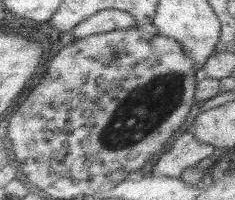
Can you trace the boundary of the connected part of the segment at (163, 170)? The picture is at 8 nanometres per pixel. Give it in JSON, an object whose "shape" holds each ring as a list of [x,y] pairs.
{"shape":[[[189,130],[177,133],[165,153],[161,154],[152,166],[152,174],[178,178],[186,168],[207,158],[214,148],[197,142]]]}

